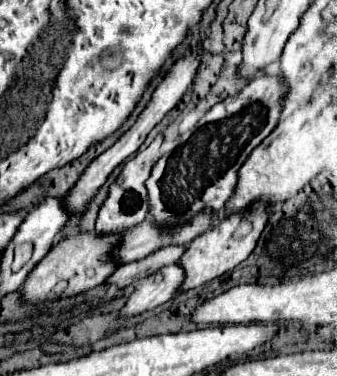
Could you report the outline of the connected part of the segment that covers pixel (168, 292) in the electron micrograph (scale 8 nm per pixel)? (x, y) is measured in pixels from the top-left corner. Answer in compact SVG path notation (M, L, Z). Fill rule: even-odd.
M173 264L173 266L163 266L155 274L143 278L135 286L127 304L119 310L119 318L133 318L137 314L143 314L147 310L153 310L165 304L177 294L177 288L183 282L183 276L185 276L183 270L177 264Z

